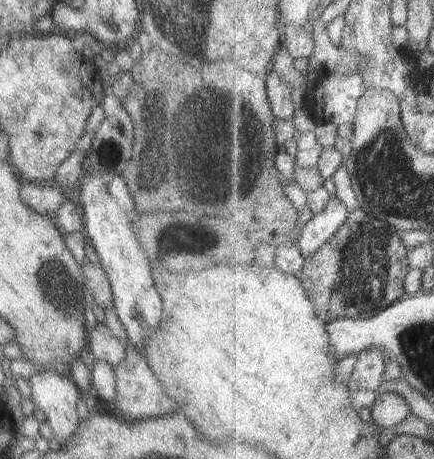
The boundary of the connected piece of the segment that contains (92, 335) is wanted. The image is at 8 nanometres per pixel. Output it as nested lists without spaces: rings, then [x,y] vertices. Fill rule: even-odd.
[[[98,323],[90,333],[85,334],[88,353],[94,360],[115,366],[124,359],[126,344],[116,341],[116,337],[112,337],[103,324]]]

